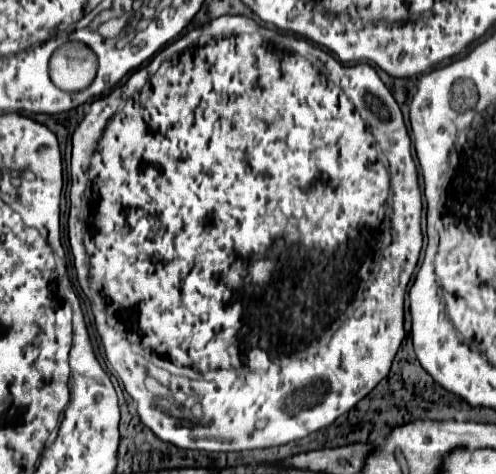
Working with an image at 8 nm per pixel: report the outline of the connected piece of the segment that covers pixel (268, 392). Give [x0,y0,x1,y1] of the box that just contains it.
[68,16,423,452]

